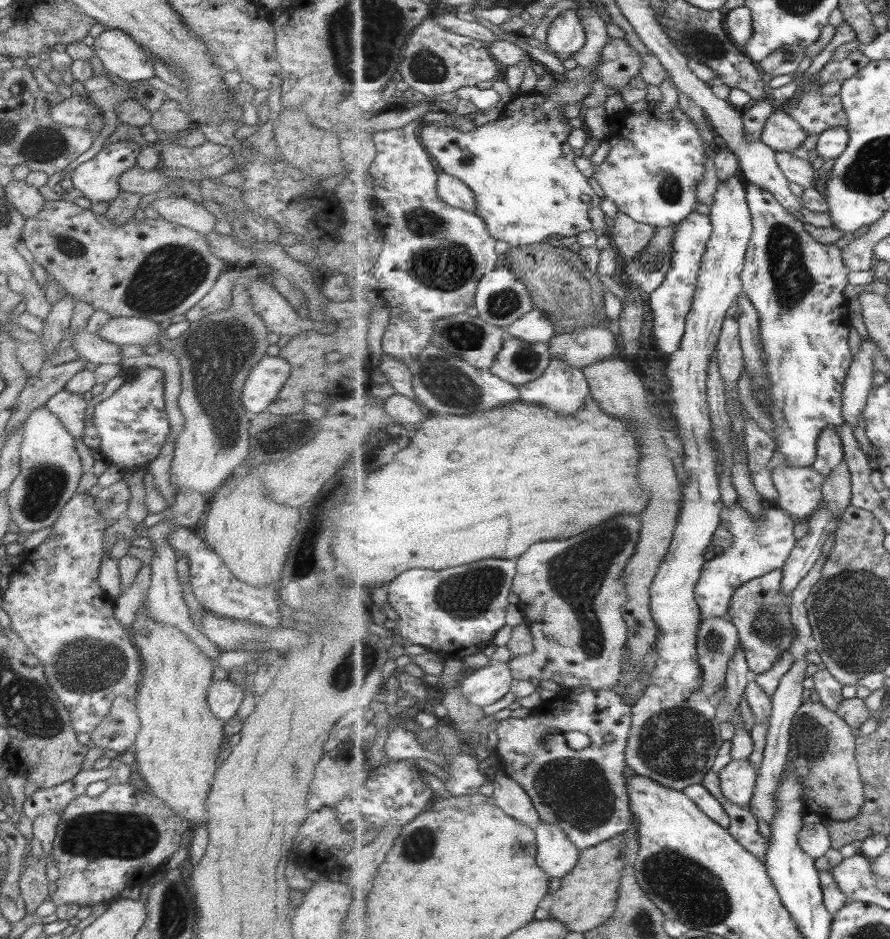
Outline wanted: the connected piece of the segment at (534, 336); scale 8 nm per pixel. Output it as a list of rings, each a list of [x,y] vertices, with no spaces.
[[[536,308],[509,325],[507,332],[508,338],[519,338],[529,344],[535,344],[535,342],[549,344],[557,334],[553,328],[553,322],[547,318],[545,312]]]

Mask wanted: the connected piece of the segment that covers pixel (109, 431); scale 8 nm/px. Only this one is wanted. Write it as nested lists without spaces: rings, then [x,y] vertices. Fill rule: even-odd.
[[[147,366],[133,380],[125,380],[108,398],[94,406],[92,426],[99,436],[96,455],[108,464],[126,471],[153,460],[169,434],[169,423],[163,405],[163,374]]]

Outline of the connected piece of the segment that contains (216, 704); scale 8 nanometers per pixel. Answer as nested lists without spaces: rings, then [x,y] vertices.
[[[227,678],[221,681],[211,680],[209,689],[205,693],[205,702],[207,702],[209,711],[215,719],[223,723],[236,716],[242,699],[241,687]]]

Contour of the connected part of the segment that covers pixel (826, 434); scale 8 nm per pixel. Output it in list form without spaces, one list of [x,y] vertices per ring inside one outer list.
[[[831,424],[821,433],[816,461],[812,464],[816,472],[823,475],[825,481],[831,477],[835,467],[845,461],[842,438],[836,428],[835,424]]]

